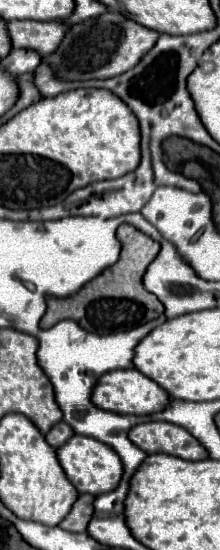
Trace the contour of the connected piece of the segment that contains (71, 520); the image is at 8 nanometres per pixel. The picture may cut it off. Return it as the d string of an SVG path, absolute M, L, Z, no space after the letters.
M80 494L80 498L74 502L70 514L60 522L60 528L68 532L84 532L92 520L94 514L94 496Z

